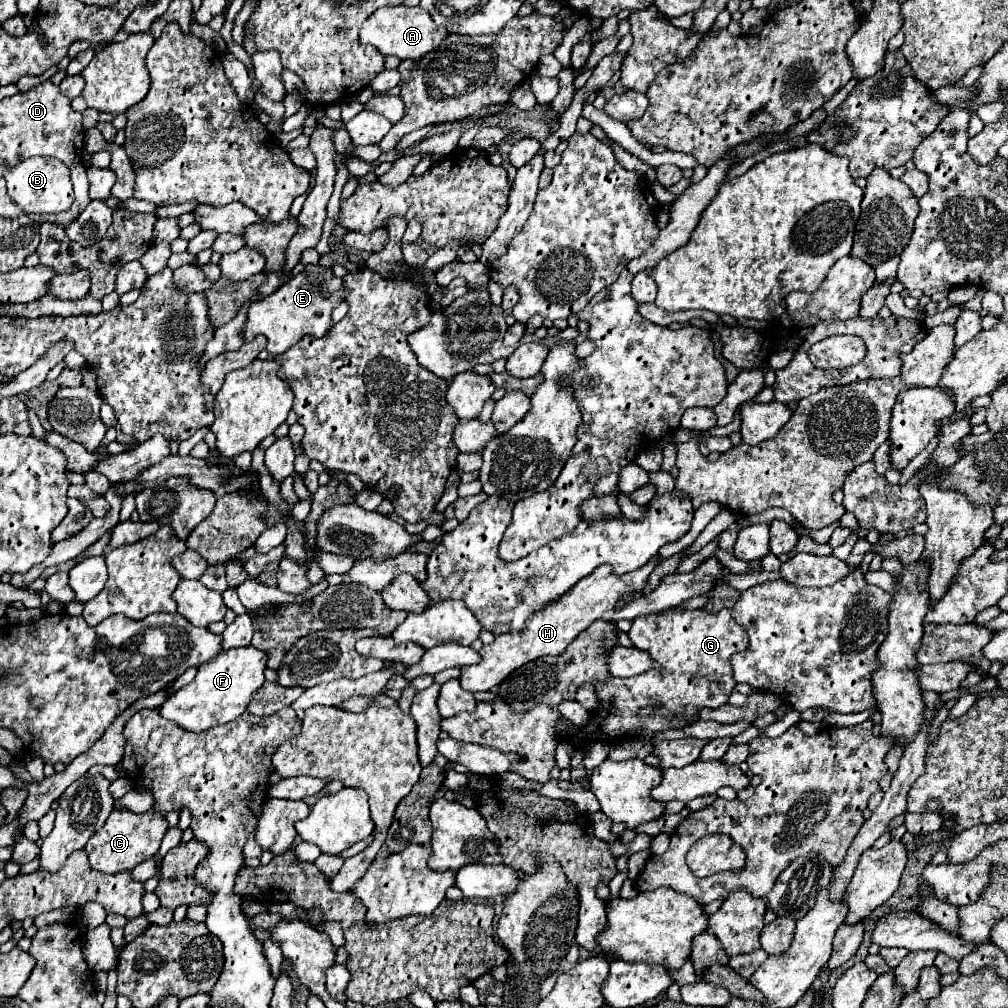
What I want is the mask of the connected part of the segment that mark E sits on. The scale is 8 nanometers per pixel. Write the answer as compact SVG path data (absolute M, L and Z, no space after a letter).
M319 263L305 265L303 271L293 275L275 293L251 303L247 311L247 323L243 327L243 341L249 343L263 333L267 337L267 351L279 355L305 335L321 339L333 327L331 311L345 301L345 295L347 289L343 289L343 279L335 277L331 267L323 267Z

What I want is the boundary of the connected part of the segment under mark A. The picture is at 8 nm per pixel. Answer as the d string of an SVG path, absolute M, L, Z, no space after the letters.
M395 5L395 7L381 7L377 9L361 27L359 41L373 45L381 55L395 55L399 59L421 59L433 49L441 45L445 37L437 31L437 25L433 23L431 15L423 11L421 7L407 7L407 5Z

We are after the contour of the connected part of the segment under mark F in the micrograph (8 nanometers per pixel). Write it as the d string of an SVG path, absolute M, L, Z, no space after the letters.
M251 645L247 647L237 647L237 649L227 649L223 651L217 659L203 663L197 671L197 677L173 693L159 713L175 721L179 727L187 731L205 731L223 723L229 723L231 719L237 719L249 705L253 693L265 683L265 669L267 669L267 653L259 651Z

